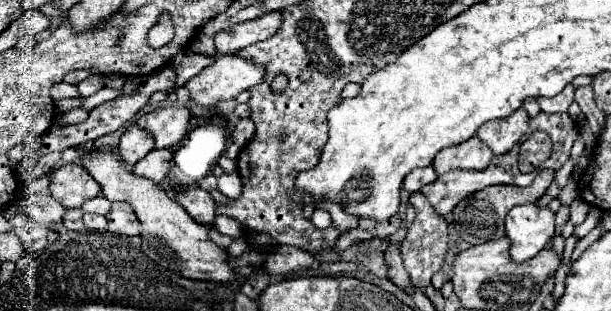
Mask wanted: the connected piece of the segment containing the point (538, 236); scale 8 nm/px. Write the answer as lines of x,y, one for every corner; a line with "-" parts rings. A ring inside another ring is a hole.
518,204
506,216
506,236
512,240
510,256
514,262
534,258
554,236
554,212
546,206

